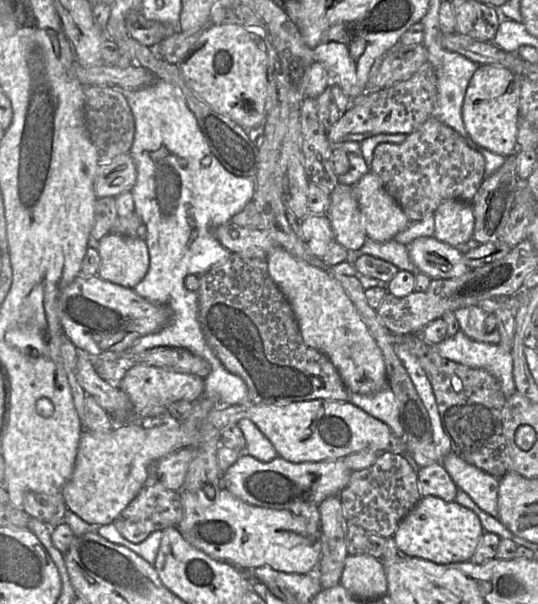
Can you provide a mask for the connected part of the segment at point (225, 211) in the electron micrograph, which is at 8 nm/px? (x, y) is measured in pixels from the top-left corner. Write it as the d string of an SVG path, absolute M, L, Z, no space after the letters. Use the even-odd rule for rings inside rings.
M157 79L150 86L138 90L121 90L126 97L135 120L135 132L129 150L137 170L137 177L131 193L134 211L146 225L145 242L149 252L149 268L145 277L133 291L145 300L165 306L171 312L170 322L160 331L137 339L132 346L136 352L156 347L184 348L205 359L210 365L210 373L204 378L203 397L218 405L241 405L251 403L244 381L228 372L208 346L195 310L195 291L184 287L187 275L202 275L225 261L231 252L214 235L214 229L239 213L253 198L255 177L239 177L228 172L212 154L210 147L198 125L197 119L188 107L180 91L172 84Z

